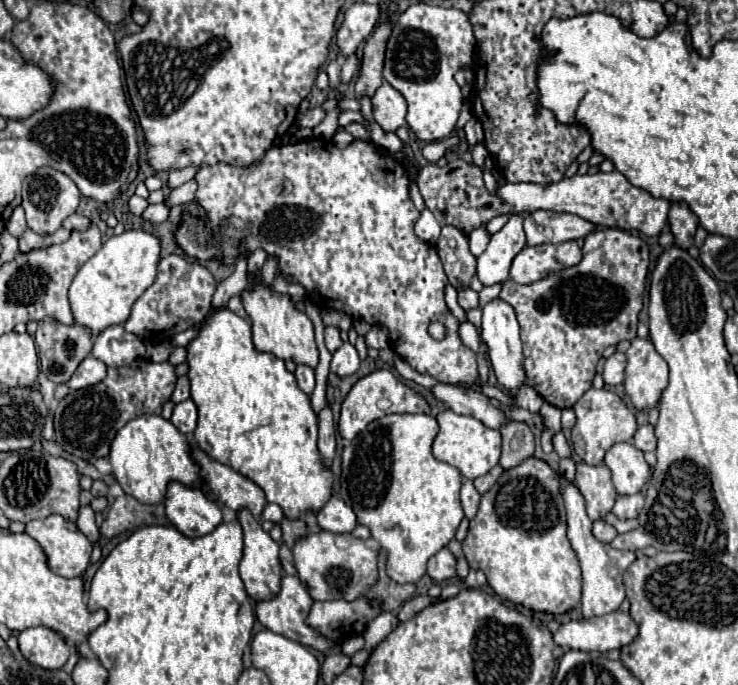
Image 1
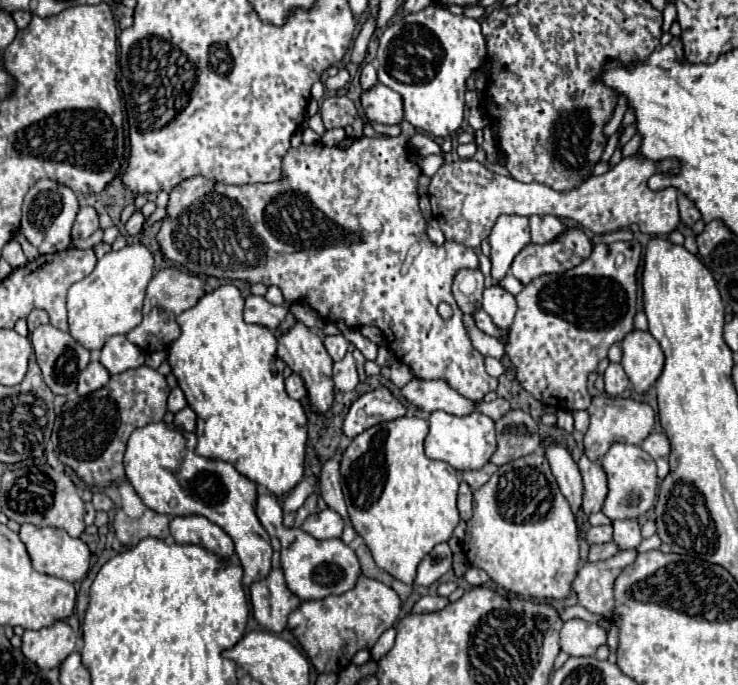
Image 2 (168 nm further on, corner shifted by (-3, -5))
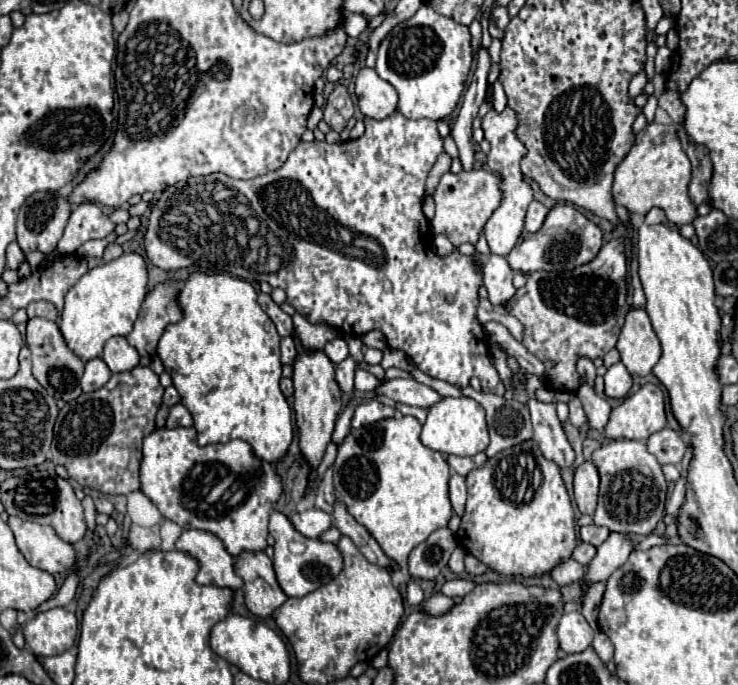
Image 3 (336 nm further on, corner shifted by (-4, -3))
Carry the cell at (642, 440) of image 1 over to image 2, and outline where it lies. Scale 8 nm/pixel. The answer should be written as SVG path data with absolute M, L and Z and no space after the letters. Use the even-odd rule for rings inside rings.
M650 433L644 441L642 441L642 445L640 445L650 457L654 457L654 459L658 459L658 457L668 457L668 453L670 453L670 441L668 441L668 437L664 435L664 433Z

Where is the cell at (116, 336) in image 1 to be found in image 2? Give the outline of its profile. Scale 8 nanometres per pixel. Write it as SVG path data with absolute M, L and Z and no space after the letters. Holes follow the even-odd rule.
M114 335L100 351L100 363L110 373L122 373L144 365L144 351L130 343L126 335Z

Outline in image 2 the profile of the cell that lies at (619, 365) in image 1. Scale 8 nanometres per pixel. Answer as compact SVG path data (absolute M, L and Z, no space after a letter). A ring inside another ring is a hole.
M610 363L608 365L608 369L604 373L604 381L606 381L606 393L610 397L616 397L616 395L620 395L628 389L628 377L626 377L620 363Z

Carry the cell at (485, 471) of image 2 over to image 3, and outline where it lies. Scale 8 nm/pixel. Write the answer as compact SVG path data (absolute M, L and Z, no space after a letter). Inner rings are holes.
M477 453L473 457L457 457L457 455L447 455L447 463L451 467L451 471L459 473L459 475L467 475L471 469L477 469L481 467L483 463L487 461L487 455L485 453Z

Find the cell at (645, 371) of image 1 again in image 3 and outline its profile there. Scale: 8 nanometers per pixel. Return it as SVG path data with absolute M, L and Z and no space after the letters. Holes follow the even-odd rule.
M631 305L621 327L617 349L623 365L633 375L649 375L653 365L659 361L661 345L643 307Z

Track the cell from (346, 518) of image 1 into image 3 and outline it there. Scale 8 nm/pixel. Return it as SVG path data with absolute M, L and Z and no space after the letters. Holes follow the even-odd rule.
M309 509L309 511L303 511L303 513L293 513L291 523L301 535L315 539L331 527L331 517L325 511Z

